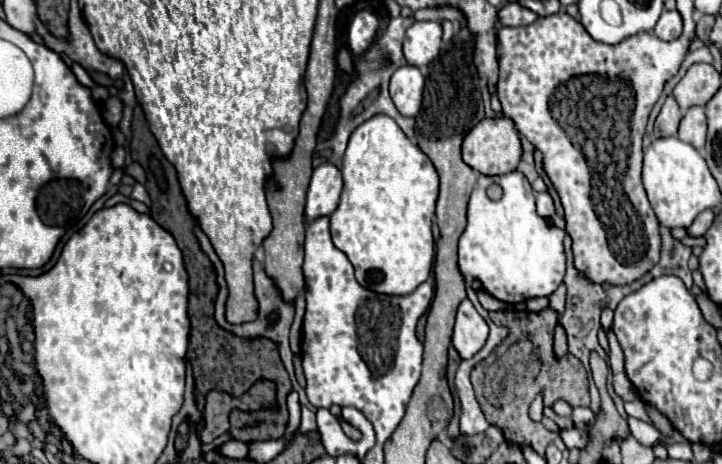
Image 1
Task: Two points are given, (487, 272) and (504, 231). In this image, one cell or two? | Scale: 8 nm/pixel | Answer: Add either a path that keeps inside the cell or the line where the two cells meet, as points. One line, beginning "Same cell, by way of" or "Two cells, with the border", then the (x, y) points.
Same cell, by way of (492, 248)

